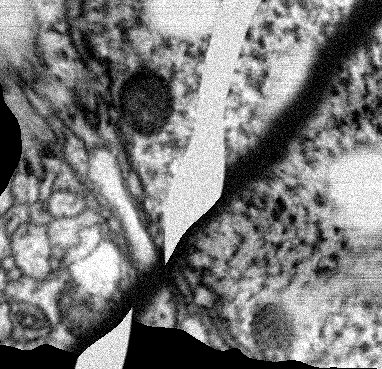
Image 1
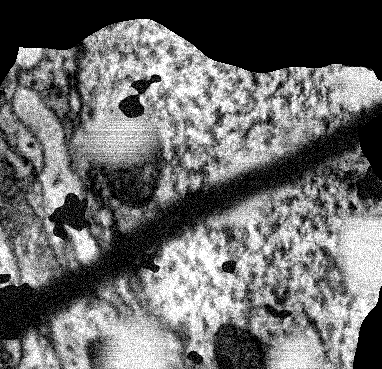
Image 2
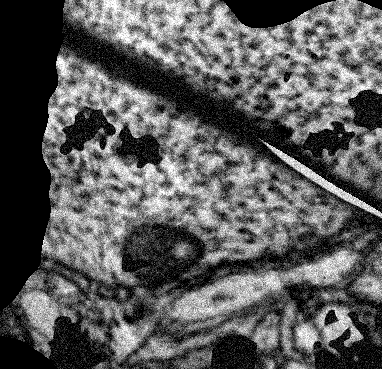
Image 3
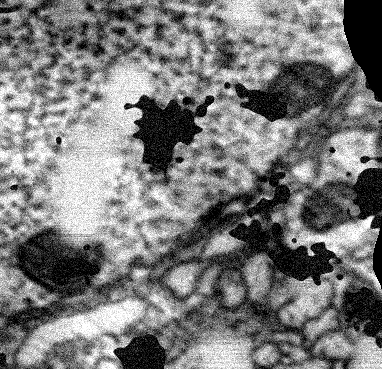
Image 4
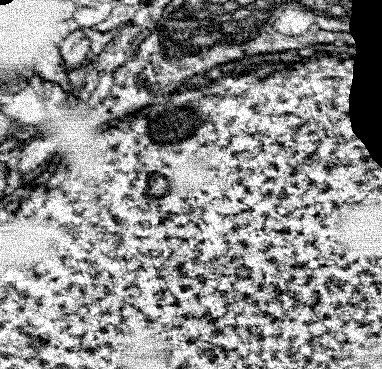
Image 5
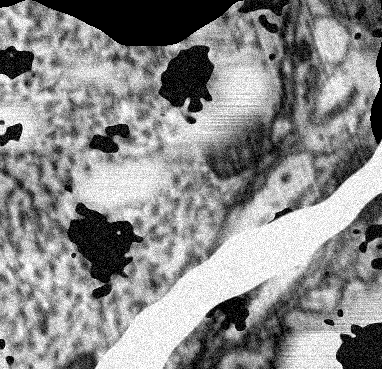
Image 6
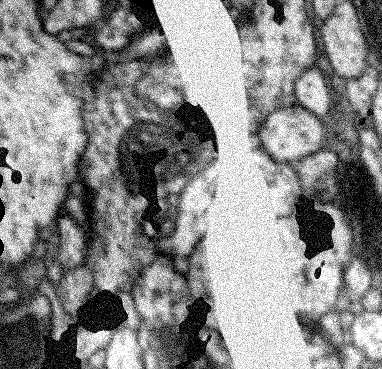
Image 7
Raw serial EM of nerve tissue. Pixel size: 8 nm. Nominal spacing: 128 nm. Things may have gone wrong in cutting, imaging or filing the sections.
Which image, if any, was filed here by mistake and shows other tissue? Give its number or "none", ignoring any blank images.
7

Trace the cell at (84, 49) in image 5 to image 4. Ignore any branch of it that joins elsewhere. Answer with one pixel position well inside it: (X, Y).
(233, 289)

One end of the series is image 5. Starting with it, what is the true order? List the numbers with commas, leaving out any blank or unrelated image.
5, 1, 3, 6, 2, 4

